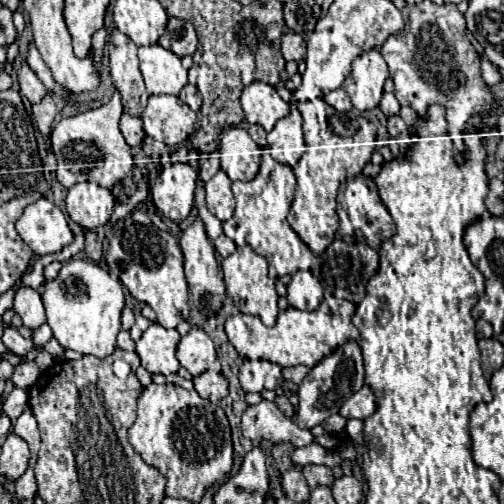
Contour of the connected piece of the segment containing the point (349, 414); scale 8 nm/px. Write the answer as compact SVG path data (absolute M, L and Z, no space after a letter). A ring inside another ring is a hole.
M362 386L362 390L358 390L354 396L350 396L342 408L340 408L340 416L344 418L360 418L366 420L368 416L372 416L372 412L376 410L376 396L368 386Z

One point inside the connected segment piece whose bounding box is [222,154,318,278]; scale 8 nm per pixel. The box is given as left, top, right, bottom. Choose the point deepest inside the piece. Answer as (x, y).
(259, 220)

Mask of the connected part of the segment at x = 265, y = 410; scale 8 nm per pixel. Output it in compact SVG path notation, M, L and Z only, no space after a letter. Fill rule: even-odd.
M268 400L248 406L242 416L242 434L252 442L268 440L272 444L288 442L292 446L307 446L314 440L310 430L298 428L298 424L288 420L280 408Z

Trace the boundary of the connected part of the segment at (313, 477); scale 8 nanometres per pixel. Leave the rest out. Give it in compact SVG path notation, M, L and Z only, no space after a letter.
M310 464L310 466L304 466L302 472L304 472L310 488L316 488L316 486L332 486L332 482L334 482L332 470L328 466L314 466L314 464Z

